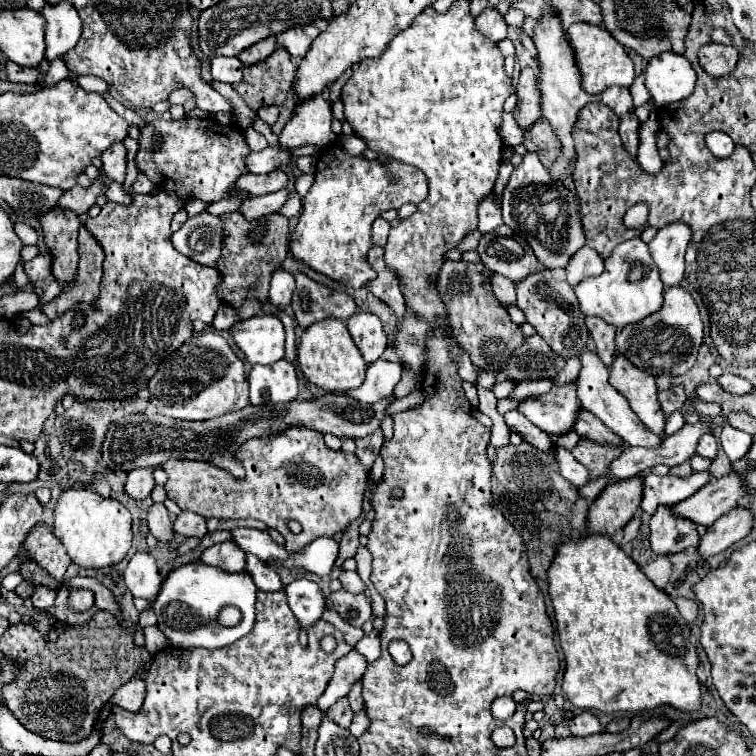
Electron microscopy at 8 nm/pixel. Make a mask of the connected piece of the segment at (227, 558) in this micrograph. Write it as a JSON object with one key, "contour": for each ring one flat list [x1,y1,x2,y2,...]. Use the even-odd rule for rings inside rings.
{"contour":[[233,540,205,548,201,552,199,560,203,564,217,566,217,568,223,568,227,572,243,572,245,570,245,552]]}

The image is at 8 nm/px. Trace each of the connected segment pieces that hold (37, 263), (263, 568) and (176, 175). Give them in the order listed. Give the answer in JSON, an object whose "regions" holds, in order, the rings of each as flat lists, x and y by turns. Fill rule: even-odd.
{"regions":[[[39,254,31,262,25,262,25,272,31,282,41,282,51,276,51,254]],[[247,554,247,572,251,574,257,590,281,590,283,584,281,584,281,578,279,574,267,566,265,562,259,562,257,556,253,554]],[[185,116,181,120,153,120,147,126,143,126,141,136,139,136,139,150,135,154,135,162,137,162,139,172,145,174,155,184,157,190,179,194,179,198,183,198,183,200,197,198,205,204,211,204,211,202,219,202,219,200,229,200,231,192,233,192,233,198,237,198,241,194,241,190,235,186,235,182,239,180,239,176,249,174,247,154,251,154,251,150,245,142,243,130,237,124,221,126,213,118,187,118],[155,134,159,134,163,138,163,146,157,152,153,150,153,136]]]}

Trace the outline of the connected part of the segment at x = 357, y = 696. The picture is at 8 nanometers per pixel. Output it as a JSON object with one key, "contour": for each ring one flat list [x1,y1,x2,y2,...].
{"contour":[[355,682,355,686,351,688,351,692,347,694,347,698,351,700,351,708,353,712,359,712,363,708,363,696,361,696,361,682]]}

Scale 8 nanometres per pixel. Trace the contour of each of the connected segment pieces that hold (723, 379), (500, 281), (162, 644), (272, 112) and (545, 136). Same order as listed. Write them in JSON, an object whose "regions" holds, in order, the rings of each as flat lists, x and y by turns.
{"regions":[[[721,374,717,378,717,382,719,382,719,386,723,386,723,390,727,390,731,394,749,394,749,392,753,392,753,386,747,380,743,380,739,376,733,376,733,374]],[[493,276,491,278,491,286,493,286,493,292,497,296,497,300,501,300,503,304,509,304,509,302,515,302,515,284,503,276]],[[149,626,149,628,143,628,143,636,145,636,145,648,151,652,151,654,157,654,159,650,167,648,167,638,159,632,157,626]],[[263,106,257,110,257,116,267,124,275,124,275,120,279,116,279,108,277,106]],[[539,120,537,124,533,124,533,128,529,130,529,136,533,140,533,144,537,146,537,154,539,160,543,162,543,166,551,166,553,160,559,156,559,140,555,136,555,132,551,130,547,120]]]}

